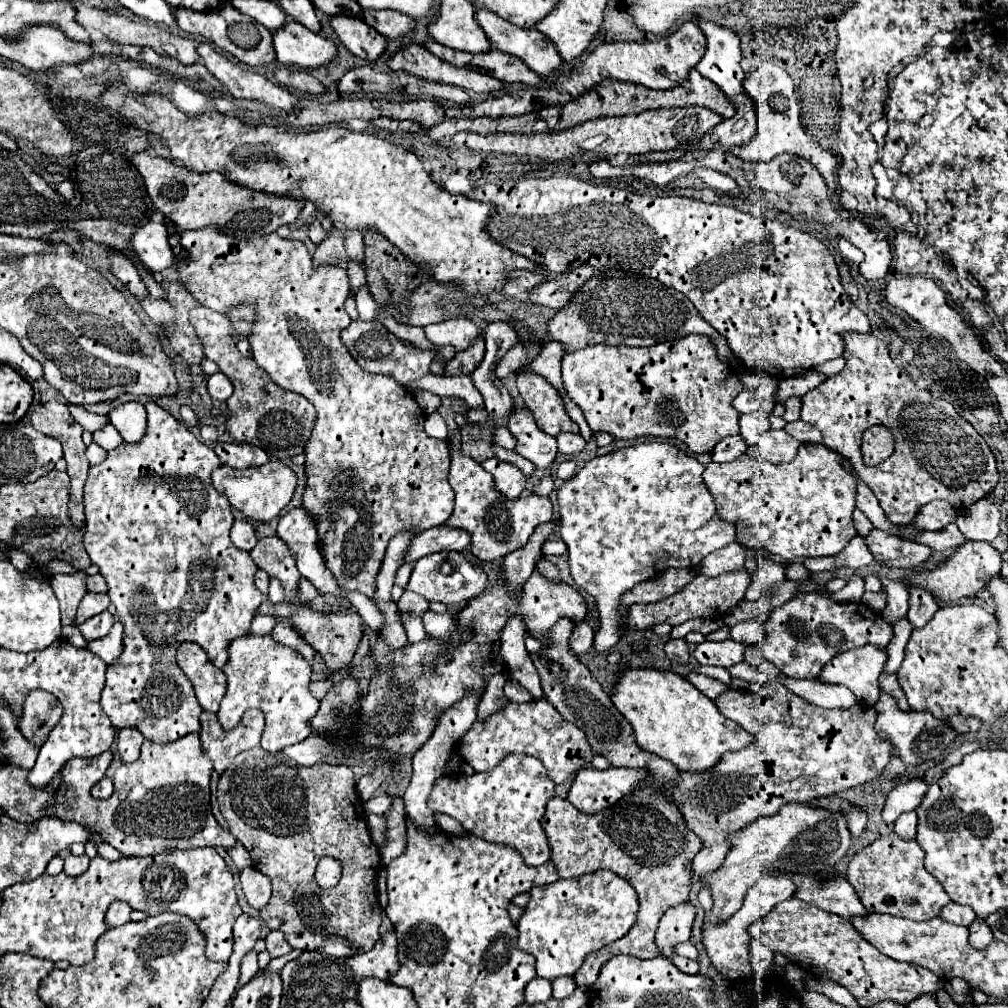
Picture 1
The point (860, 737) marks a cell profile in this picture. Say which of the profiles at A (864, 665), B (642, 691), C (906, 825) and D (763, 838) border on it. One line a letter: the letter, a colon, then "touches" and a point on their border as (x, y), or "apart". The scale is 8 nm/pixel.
A: touches (865, 704)
B: touches (730, 751)
C: apart
D: touches (750, 823)

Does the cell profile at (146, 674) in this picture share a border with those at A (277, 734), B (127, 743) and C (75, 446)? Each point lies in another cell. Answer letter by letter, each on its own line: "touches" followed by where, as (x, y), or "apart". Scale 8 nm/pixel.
A: touches (229, 646)
B: touches (135, 729)
C: touches (83, 497)

